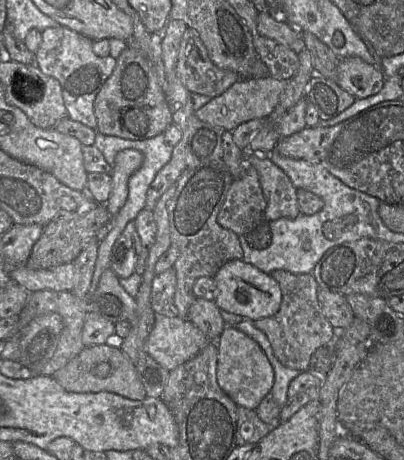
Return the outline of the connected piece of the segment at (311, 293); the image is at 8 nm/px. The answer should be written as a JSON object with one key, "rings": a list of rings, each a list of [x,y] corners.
{"rings":[[[278,269],[270,275],[281,288],[281,306],[275,315],[255,320],[253,324],[267,336],[275,356],[284,366],[307,371],[315,351],[333,343],[340,336],[339,330],[344,329],[335,329],[323,314],[318,300],[319,285],[312,273],[295,274]]]}

